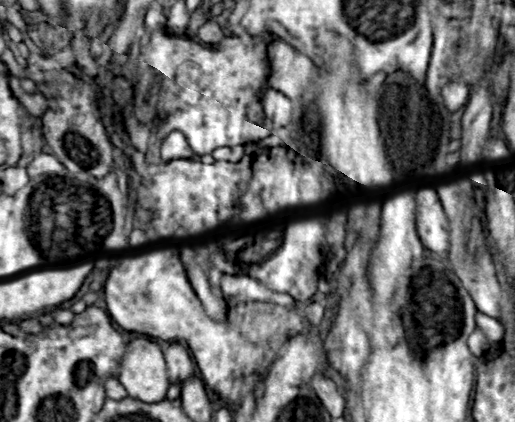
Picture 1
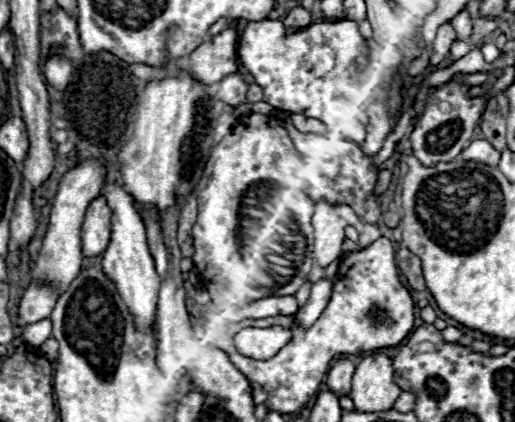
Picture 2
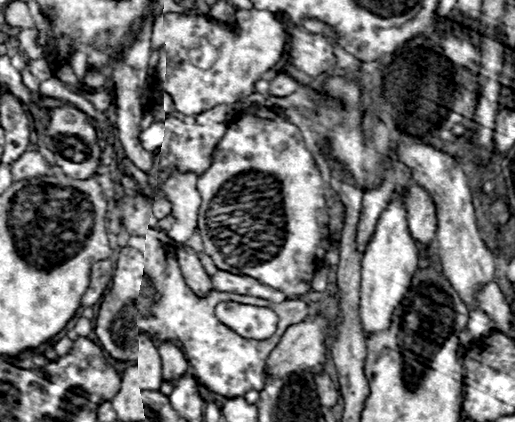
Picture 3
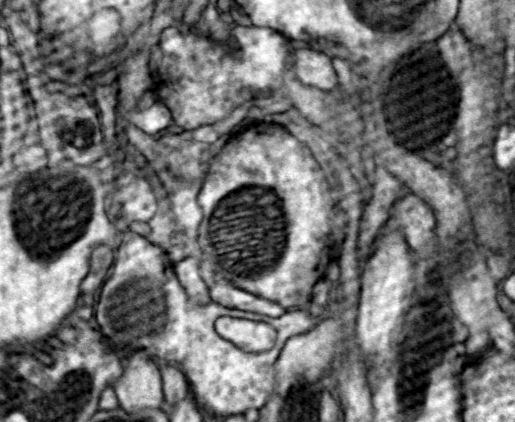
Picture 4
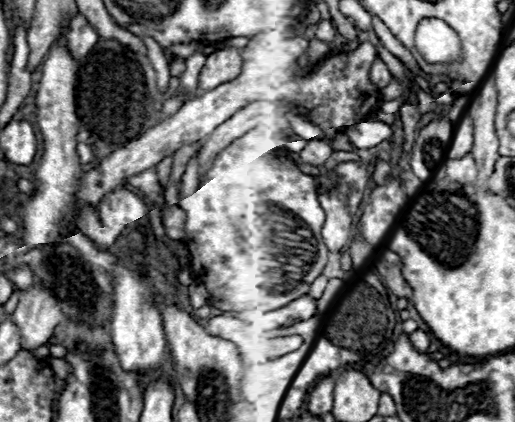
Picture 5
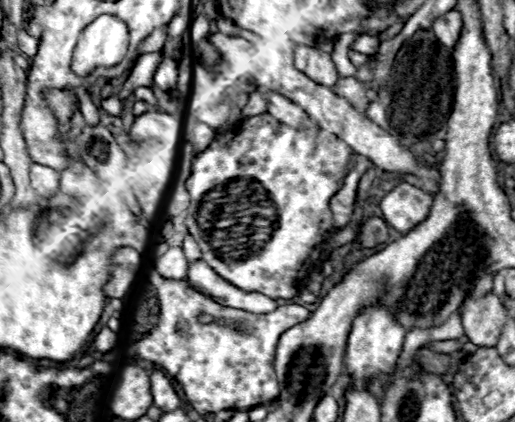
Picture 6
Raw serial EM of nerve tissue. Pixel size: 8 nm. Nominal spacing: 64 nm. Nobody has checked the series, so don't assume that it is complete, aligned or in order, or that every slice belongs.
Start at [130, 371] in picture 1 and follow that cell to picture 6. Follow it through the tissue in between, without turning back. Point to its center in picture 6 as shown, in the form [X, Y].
[125, 392]

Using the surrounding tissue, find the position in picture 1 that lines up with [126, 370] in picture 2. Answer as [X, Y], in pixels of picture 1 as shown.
[401, 366]

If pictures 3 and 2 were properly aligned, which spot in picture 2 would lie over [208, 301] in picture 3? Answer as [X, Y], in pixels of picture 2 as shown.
[303, 322]

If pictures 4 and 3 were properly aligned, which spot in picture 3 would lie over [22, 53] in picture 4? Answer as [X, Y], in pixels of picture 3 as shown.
[21, 68]

